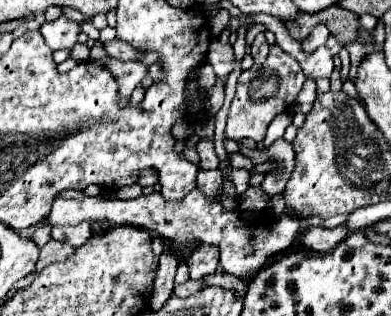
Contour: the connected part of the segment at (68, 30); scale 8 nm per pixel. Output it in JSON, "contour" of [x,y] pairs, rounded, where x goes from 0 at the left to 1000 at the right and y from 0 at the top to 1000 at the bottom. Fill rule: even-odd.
{"contour":[[[146,57],[136,70],[115,70],[105,82],[105,108],[115,120],[115,139],[130,158],[156,158],[156,152],[187,152],[197,133],[192,120],[192,76],[171,57]]]}

